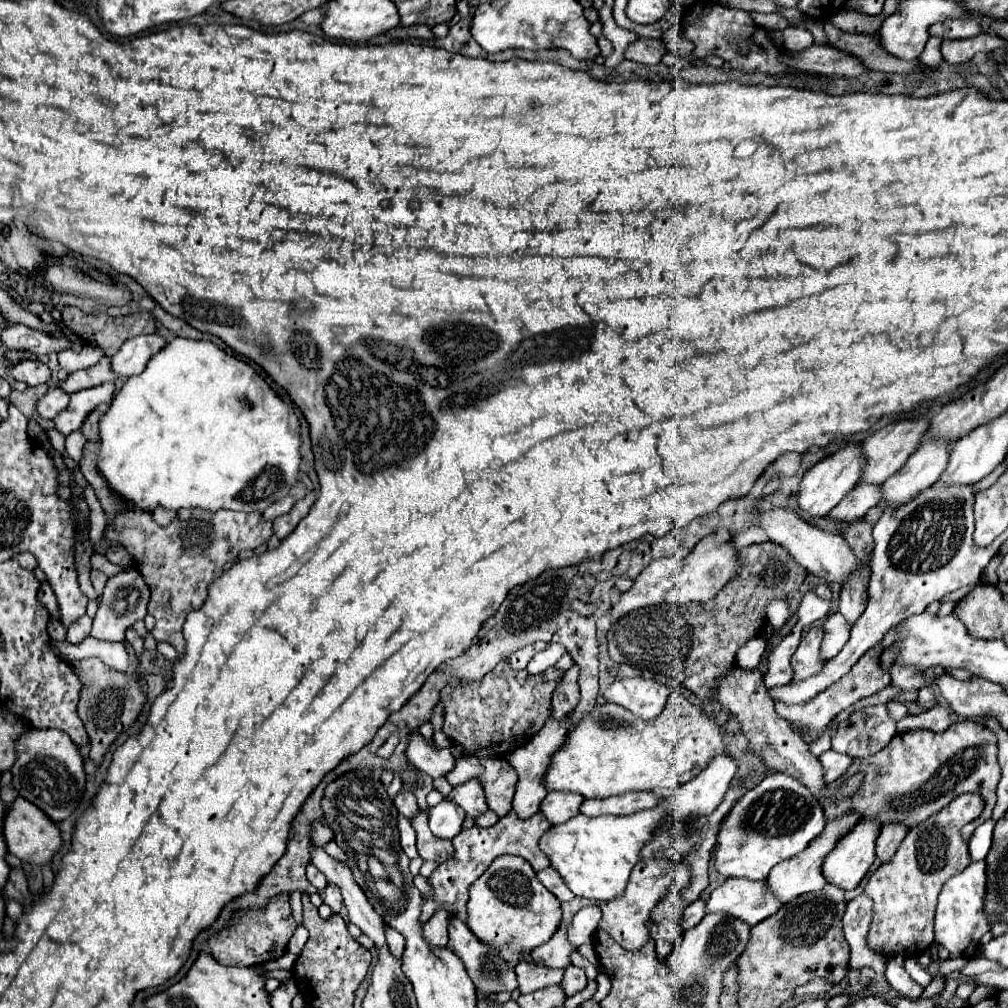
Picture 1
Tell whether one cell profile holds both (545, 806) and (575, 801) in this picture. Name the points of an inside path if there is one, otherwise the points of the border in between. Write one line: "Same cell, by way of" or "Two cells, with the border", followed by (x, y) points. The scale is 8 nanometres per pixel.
Same cell, by way of (560, 806)

